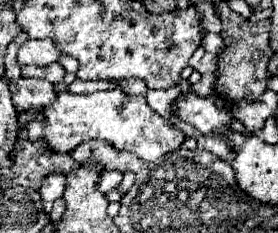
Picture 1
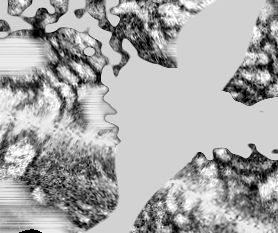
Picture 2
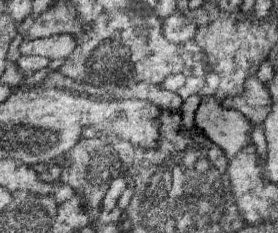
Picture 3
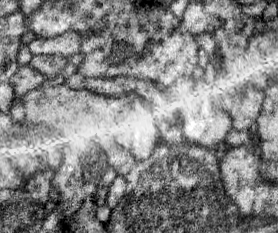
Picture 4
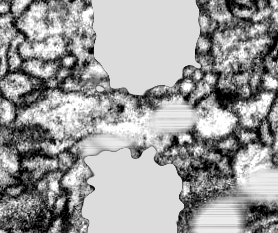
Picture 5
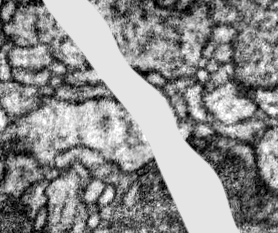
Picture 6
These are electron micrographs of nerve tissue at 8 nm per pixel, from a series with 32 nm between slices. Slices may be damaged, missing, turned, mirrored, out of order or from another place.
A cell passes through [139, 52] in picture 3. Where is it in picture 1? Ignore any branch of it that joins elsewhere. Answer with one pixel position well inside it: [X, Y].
[113, 38]

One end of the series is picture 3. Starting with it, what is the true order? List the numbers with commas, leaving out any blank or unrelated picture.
3, 2, 4, 5, 6, 1

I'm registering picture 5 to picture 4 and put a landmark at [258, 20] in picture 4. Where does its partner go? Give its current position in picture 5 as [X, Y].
[248, 22]

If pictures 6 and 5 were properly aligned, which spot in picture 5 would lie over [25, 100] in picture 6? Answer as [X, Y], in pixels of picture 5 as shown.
[35, 94]

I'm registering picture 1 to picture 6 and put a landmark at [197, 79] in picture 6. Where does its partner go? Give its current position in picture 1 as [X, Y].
[180, 90]

